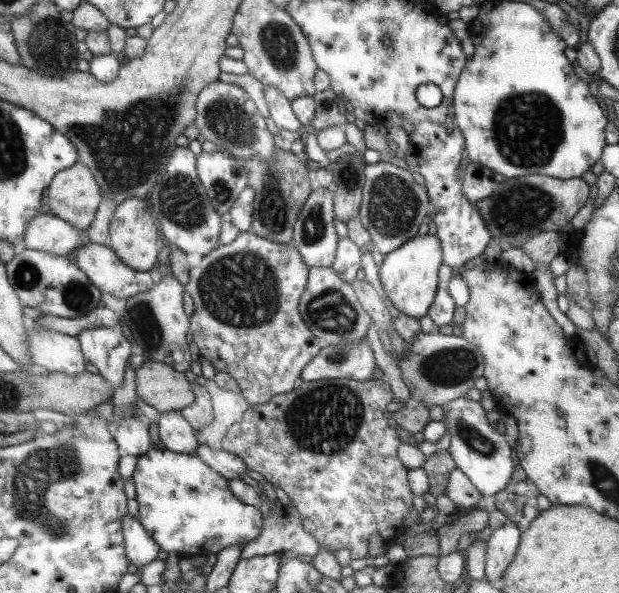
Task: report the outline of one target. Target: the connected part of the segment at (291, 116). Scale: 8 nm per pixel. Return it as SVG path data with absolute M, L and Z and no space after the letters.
M265 85L263 92L270 111L270 117L278 129L285 129L289 132L303 130L303 125L293 112L291 101L278 88Z

